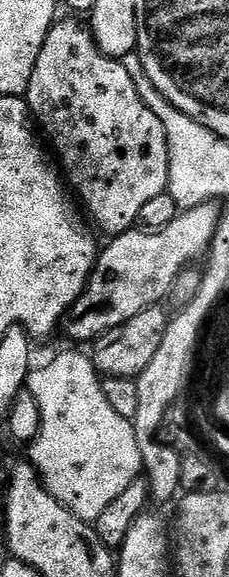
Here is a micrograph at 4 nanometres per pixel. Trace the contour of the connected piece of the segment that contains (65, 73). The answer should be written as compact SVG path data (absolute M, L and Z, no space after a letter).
M56 19L52 24L49 34L45 38L45 46L41 46L41 54L37 54L37 66L33 66L33 78L29 78L29 86L25 93L27 105L31 108L31 114L34 123L41 129L42 135L51 139L51 144L55 147L55 152L59 155L58 163L63 163L62 171L67 171L66 179L71 179L70 187L75 187L74 195L83 199L82 207L87 207L86 215L93 221L94 227L100 233L108 232L108 237L114 238L123 232L130 232L139 224L139 215L141 209L149 203L153 202L153 198L157 198L162 192L167 191L167 179L169 178L169 146L167 145L167 135L165 134L165 126L161 126L161 118L155 112L154 107L150 103L143 101L143 96L139 93L139 88L135 85L135 80L131 77L131 72L126 68L123 60L114 60L112 56L106 56L97 46L95 35L91 33L90 27L86 23L83 24L79 20L63 20Z

